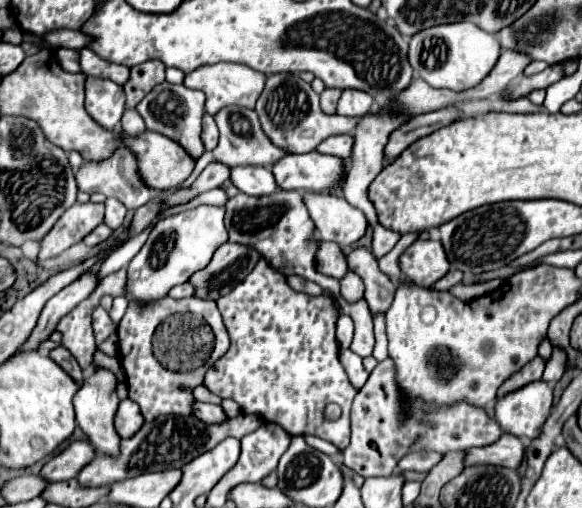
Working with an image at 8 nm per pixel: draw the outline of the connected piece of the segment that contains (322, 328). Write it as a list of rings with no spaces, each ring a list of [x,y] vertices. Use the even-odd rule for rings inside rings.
[[[260,257],[252,273],[216,303],[230,335],[230,349],[214,367],[208,369],[204,385],[222,399],[234,399],[244,413],[282,425],[290,435],[316,435],[336,445],[338,451],[344,451],[350,445],[350,407],[358,389],[350,383],[338,361],[338,343],[334,335],[338,315],[332,301],[326,295],[312,297],[308,293],[294,291],[286,277],[282,277],[266,257]],[[328,403],[342,407],[342,415],[336,421],[326,421],[322,415]]]

